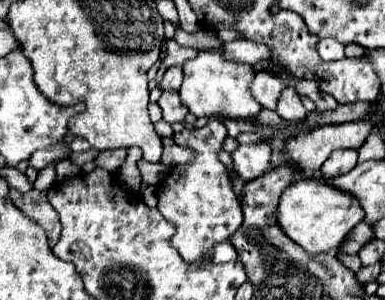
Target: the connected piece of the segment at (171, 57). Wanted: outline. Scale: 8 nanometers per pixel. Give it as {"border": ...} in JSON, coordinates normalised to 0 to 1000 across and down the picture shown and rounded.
{"border":[[[452,123],[431,137],[431,157],[436,157],[436,170],[431,170],[431,197],[418,210],[416,227],[405,243],[405,273],[410,290],[416,290],[426,237],[442,223],[442,217],[473,217],[473,203],[478,203],[478,197],[488,203],[494,190],[504,190],[504,183],[509,183],[509,163],[462,150],[462,143],[452,137]]]}

